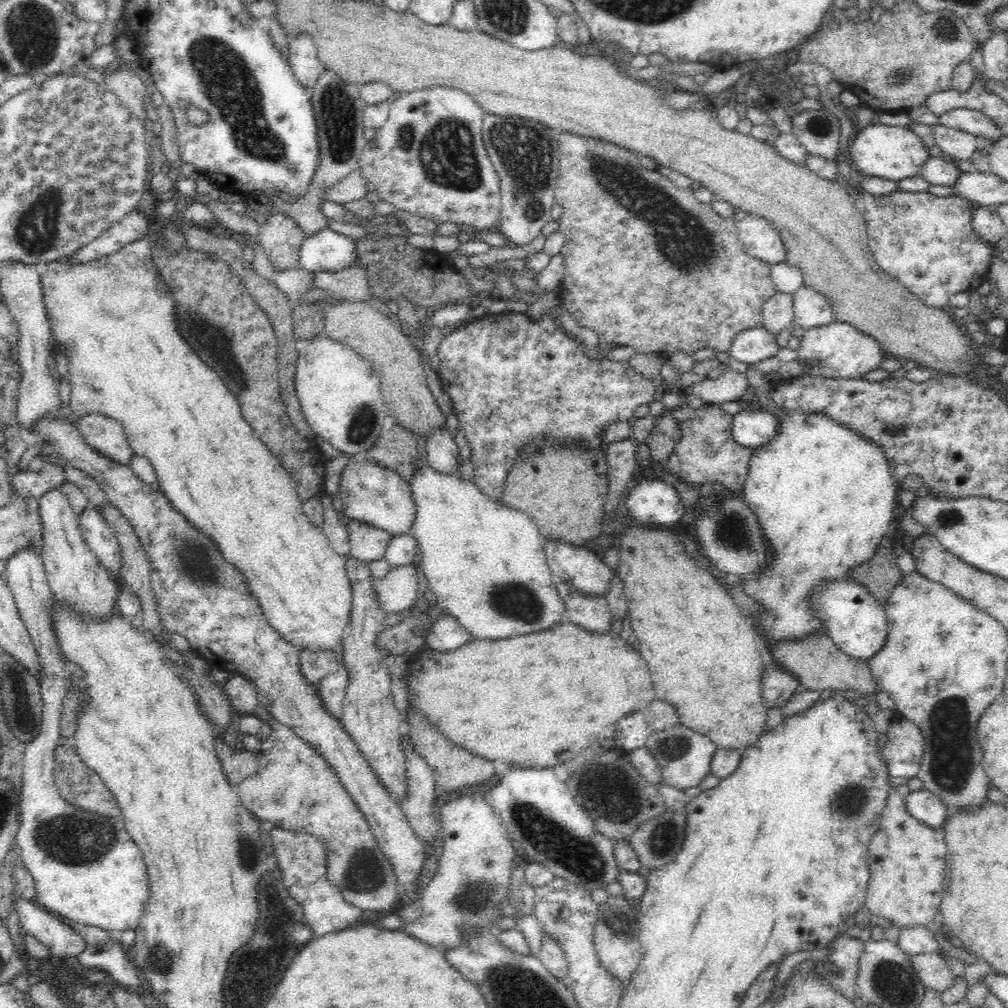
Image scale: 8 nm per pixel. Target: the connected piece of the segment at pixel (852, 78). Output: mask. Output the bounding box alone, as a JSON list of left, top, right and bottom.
[797,2,977,112]

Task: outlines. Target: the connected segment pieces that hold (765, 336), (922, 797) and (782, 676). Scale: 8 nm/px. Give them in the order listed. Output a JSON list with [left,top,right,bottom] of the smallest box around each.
[[727,324,778,365],[906,788,947,828],[762,661,805,706]]

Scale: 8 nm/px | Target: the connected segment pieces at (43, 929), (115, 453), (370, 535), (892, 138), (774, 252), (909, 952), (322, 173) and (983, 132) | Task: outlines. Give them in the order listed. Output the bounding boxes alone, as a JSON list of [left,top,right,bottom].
[[13,896,87,958],[74,415,134,468],[345,521,393,563],[849,121,928,180],[732,210,787,265],[896,926,939,957],[270,69,367,236],[938,108,1002,140]]

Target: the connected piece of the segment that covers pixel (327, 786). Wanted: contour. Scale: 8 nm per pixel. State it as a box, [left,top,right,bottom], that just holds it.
[238,704,401,912]

